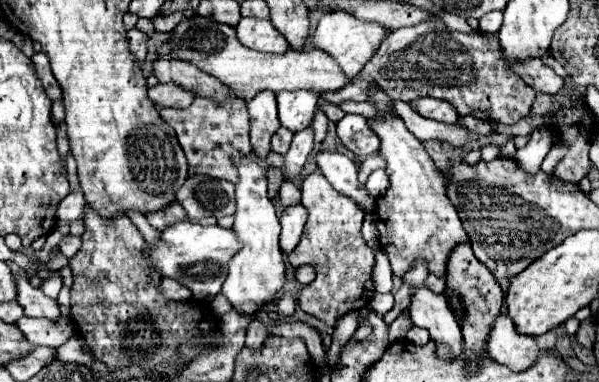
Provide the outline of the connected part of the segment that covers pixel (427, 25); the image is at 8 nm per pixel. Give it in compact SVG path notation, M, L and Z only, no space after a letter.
M425 21L391 31L351 83L337 91L327 91L321 97L333 105L341 105L343 101L365 101L367 81L379 83L393 101L401 99L409 103L429 95L455 105L461 117L489 117L489 121L507 127L527 117L535 99L535 89L515 73L509 73L503 61L499 61L497 35L477 31L465 35L447 29L441 21Z

